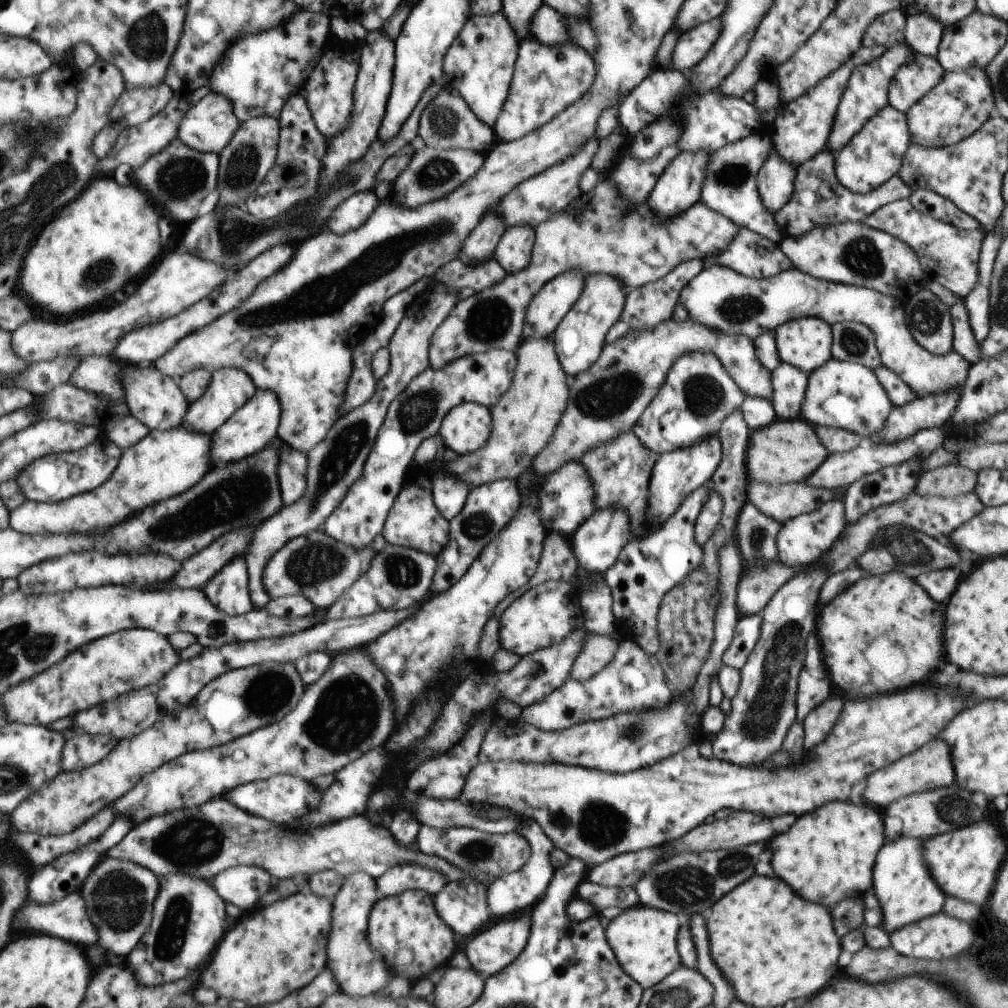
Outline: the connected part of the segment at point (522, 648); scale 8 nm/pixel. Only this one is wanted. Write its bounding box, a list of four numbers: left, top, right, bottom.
[500,580,585,656]

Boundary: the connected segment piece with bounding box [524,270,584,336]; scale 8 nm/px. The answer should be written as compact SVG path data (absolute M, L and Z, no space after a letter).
M564 272L546 282L538 296L528 306L524 336L548 336L556 330L558 322L564 314L574 306L576 298L580 298L580 290L584 288L584 274L582 272Z

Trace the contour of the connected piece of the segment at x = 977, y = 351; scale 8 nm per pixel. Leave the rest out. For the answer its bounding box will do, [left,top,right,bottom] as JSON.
[950,300,986,365]

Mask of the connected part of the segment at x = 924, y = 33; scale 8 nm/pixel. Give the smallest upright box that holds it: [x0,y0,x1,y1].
[904,13,944,56]

